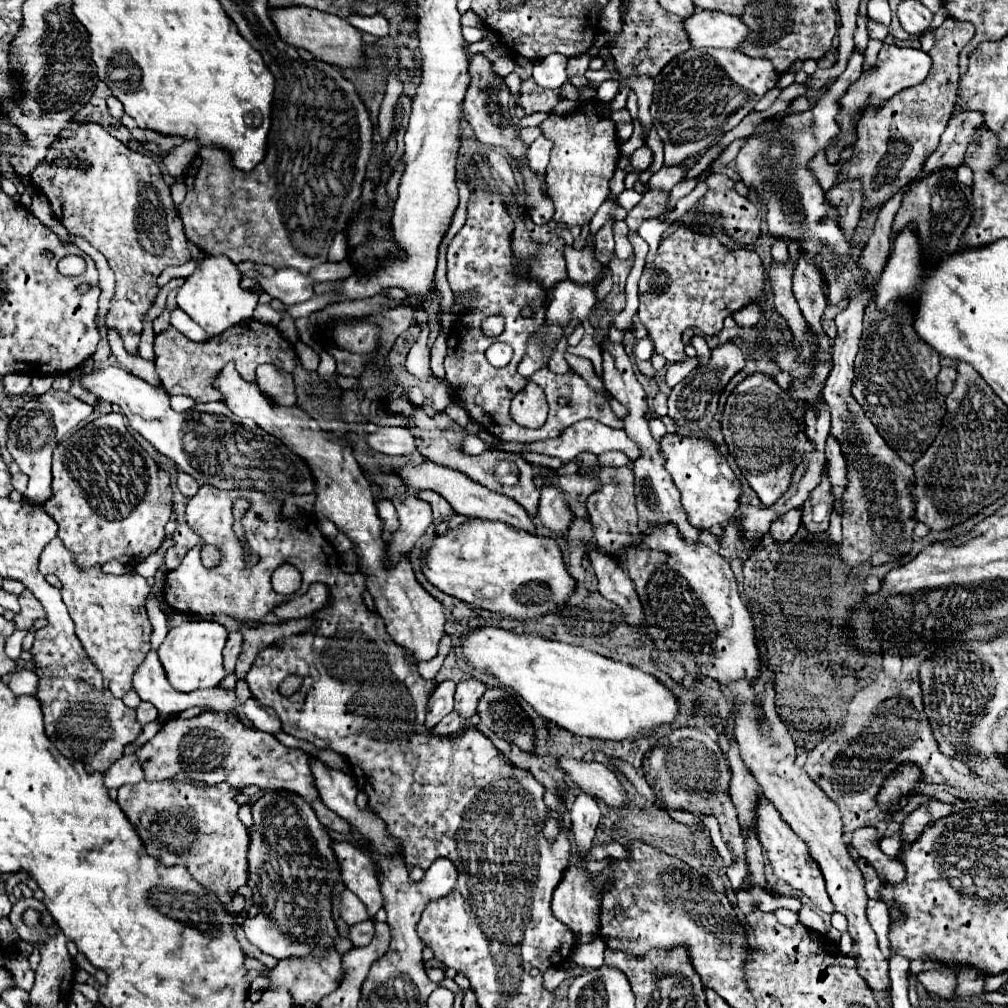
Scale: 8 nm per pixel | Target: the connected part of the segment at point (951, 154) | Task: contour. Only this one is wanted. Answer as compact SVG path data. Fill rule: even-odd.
M958 111L950 117L946 131L942 133L938 149L926 159L922 173L942 167L958 167L964 161L966 145L972 139L972 131L984 123L982 111Z

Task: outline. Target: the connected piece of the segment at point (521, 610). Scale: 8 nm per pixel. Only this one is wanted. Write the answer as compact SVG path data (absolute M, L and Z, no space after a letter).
M472 519L458 525L444 535L438 535L430 545L426 545L426 567L424 575L444 593L462 599L468 605L486 609L496 615L506 615L514 619L538 619L548 613L554 613L562 607L576 589L576 579L568 573L562 551L552 537L542 537L516 529L502 521Z

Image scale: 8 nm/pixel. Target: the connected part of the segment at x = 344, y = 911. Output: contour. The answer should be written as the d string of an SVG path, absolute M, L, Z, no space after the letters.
M348 889L342 893L340 915L342 915L342 919L344 919L348 925L354 925L354 923L360 923L360 921L368 919L368 911L366 911L366 907L362 905L362 901L360 901L358 897L354 897L354 893L348 891Z

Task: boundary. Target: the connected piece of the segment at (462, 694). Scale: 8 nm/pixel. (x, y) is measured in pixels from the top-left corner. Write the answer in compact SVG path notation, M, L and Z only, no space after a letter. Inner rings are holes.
M474 677L460 681L458 687L456 687L456 703L454 703L456 711L462 717L470 719L476 713L476 703L484 695L486 689L488 689L486 683L482 683L480 679L474 679Z

